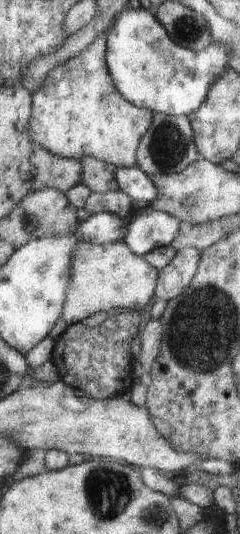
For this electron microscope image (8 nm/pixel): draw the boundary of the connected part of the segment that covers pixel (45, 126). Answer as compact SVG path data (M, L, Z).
M108 32L83 52L53 68L39 90L32 92L32 115L27 134L43 150L82 161L89 156L111 166L136 166L136 151L149 129L153 113L123 100L108 70Z

